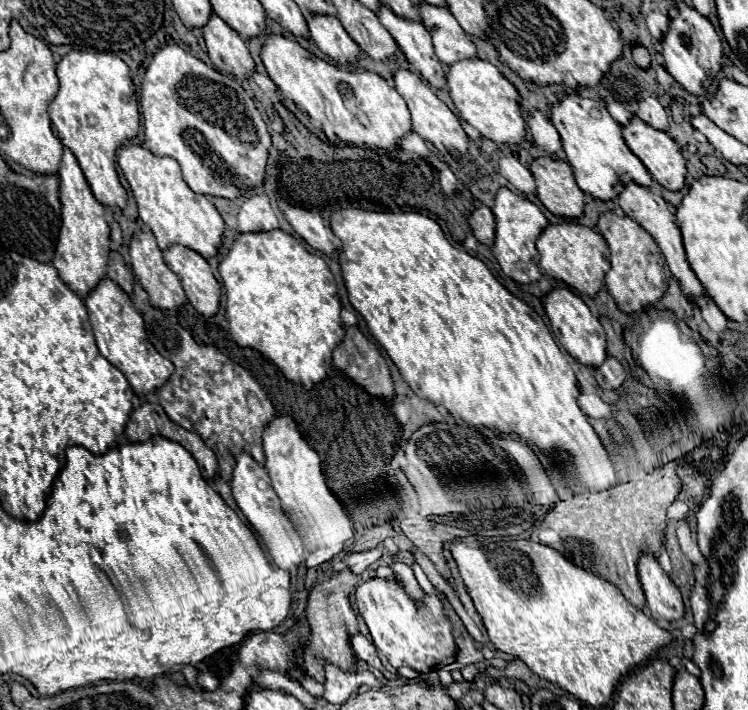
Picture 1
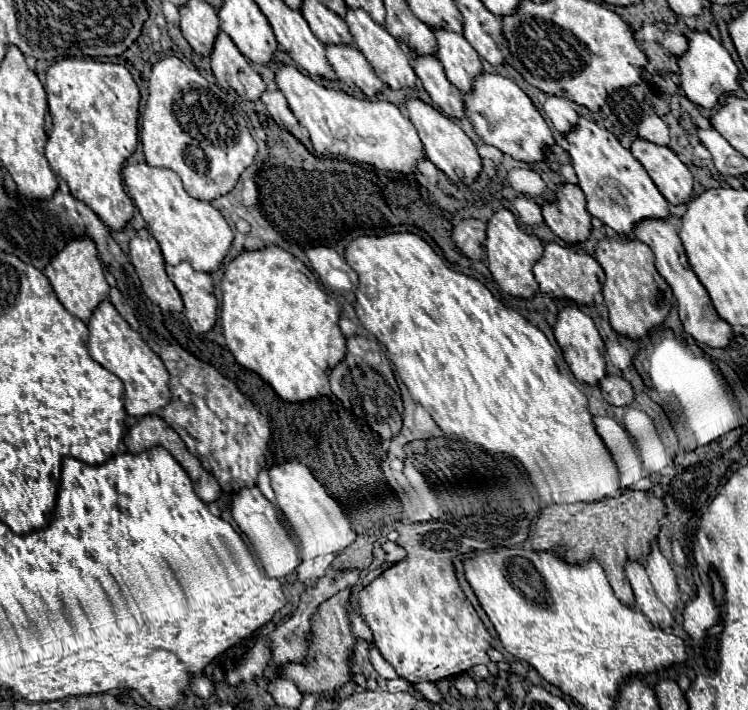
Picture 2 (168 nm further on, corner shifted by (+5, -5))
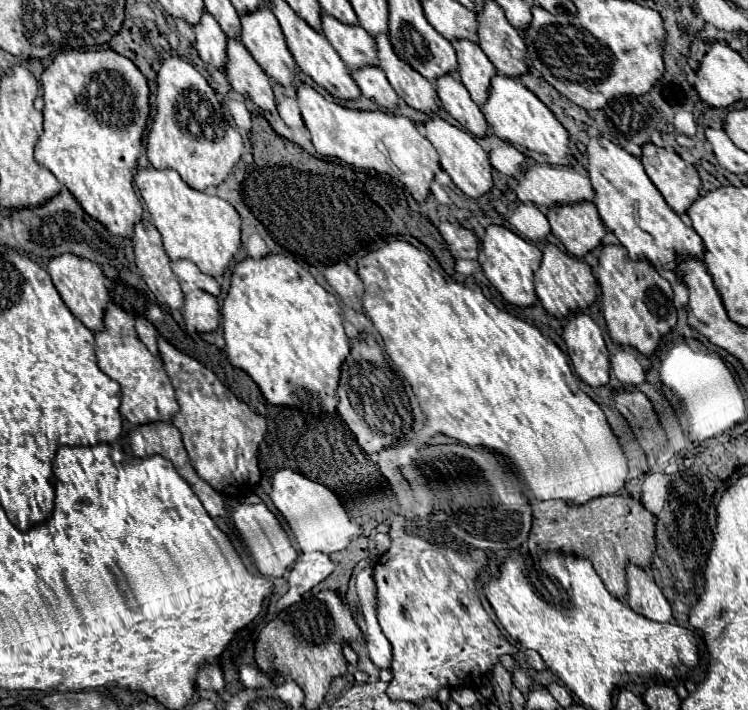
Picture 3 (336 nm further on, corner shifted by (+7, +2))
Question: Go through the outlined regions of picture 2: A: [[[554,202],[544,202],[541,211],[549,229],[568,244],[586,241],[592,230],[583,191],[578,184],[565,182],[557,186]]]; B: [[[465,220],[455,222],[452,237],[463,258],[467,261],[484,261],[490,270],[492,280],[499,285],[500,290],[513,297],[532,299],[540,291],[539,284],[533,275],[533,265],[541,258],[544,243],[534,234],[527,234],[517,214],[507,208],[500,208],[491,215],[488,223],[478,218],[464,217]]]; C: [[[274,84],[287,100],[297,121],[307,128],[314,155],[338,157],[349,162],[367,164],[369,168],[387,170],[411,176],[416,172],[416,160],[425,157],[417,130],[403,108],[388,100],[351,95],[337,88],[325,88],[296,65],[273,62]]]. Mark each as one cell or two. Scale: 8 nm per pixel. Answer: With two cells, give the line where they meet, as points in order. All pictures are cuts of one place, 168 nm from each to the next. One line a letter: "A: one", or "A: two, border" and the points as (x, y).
A: one
B: two, border (487, 223), (483, 243), (486, 256), (485, 261)
C: one

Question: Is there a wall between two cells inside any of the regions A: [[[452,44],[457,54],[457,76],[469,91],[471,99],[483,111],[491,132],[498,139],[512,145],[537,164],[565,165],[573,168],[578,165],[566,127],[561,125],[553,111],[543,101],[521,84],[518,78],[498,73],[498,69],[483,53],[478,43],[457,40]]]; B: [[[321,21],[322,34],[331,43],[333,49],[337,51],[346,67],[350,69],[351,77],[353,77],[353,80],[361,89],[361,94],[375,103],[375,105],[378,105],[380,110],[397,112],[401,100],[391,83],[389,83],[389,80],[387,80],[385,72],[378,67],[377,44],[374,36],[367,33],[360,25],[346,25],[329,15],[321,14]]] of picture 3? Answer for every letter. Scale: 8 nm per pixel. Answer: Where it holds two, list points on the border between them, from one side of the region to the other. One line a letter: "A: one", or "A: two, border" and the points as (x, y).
A: two, border (498, 73), (490, 80), (488, 96), (480, 107)
B: two, border (377, 66), (365, 65), (350, 72)

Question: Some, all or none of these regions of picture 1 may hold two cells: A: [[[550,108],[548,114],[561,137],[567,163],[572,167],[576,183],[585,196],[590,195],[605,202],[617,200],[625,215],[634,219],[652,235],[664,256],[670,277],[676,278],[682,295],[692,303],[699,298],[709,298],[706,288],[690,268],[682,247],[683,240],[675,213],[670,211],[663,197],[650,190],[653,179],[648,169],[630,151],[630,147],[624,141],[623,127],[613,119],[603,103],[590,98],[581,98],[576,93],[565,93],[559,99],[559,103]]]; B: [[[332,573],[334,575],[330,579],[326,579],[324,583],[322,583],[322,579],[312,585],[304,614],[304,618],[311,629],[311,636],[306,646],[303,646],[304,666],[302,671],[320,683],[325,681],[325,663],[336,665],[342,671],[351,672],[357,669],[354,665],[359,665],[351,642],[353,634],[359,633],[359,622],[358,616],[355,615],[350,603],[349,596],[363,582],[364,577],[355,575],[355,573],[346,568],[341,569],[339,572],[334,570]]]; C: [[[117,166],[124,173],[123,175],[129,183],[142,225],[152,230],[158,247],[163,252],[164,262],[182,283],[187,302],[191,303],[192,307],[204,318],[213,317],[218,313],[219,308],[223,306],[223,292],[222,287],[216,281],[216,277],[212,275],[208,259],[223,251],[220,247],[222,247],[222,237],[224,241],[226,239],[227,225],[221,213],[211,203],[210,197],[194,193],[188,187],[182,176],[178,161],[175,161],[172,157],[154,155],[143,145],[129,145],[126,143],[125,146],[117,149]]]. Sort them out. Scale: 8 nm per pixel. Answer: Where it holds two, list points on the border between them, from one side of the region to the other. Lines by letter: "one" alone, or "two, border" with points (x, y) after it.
A: two, border (648, 188), (637, 182), (629, 182), (617, 195), (617, 199)
B: one
C: two, border (163, 252), (173, 244), (181, 244), (192, 248), (207, 260)

